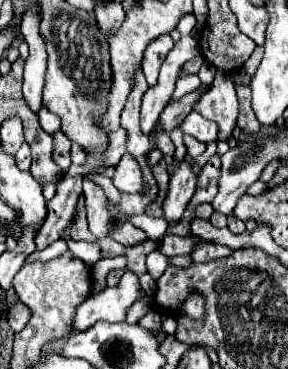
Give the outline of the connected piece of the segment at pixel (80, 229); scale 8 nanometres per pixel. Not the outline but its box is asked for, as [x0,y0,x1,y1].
[68,193,94,241]

